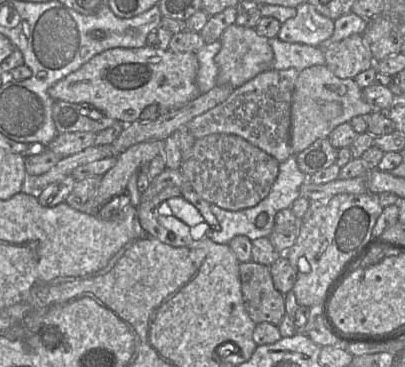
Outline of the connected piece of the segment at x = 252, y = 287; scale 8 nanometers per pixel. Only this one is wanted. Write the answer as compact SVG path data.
M253 261L241 262L239 265L239 273L243 302L250 318L256 324L269 322L278 326L286 314L285 300L284 295L274 286L269 267Z

